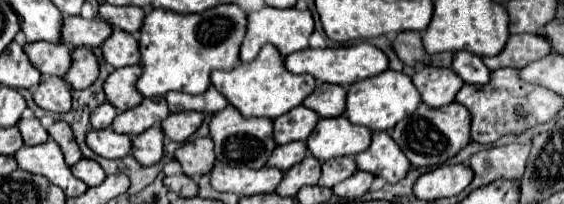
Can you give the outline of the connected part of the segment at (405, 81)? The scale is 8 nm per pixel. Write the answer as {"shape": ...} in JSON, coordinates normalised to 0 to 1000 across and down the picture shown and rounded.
{"shape":[[[683,343],[651,392],[629,402],[615,451],[615,578],[626,608],[651,618],[658,637],[697,637],[697,618],[722,578],[746,510],[743,441],[729,412],[729,382],[715,353]]]}

